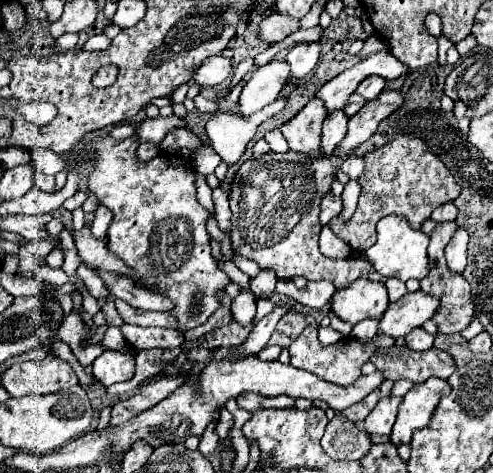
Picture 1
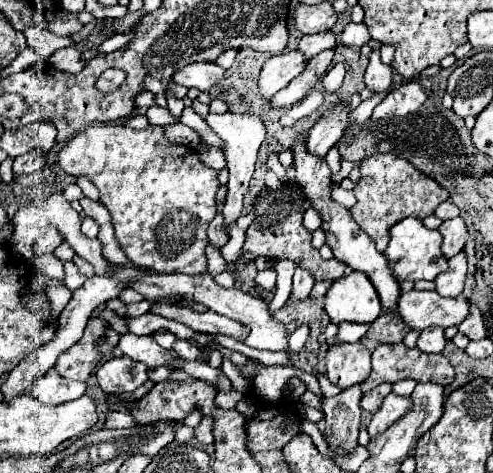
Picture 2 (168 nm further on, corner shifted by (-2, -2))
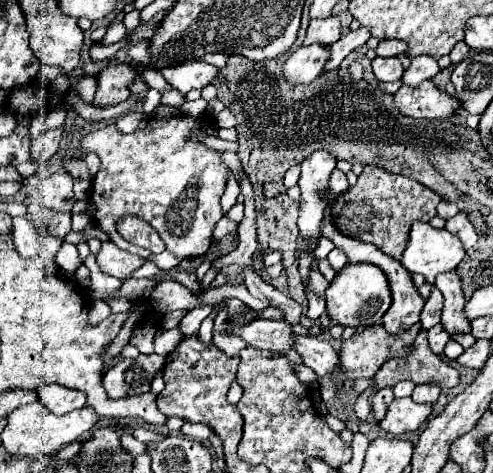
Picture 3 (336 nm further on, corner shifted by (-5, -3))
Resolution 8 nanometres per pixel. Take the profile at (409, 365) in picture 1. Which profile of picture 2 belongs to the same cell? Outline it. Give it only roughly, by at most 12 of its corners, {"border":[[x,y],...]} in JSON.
{"border":[[403,343],[373,351],[367,393],[381,383],[415,379],[449,385],[455,371],[445,355]]}

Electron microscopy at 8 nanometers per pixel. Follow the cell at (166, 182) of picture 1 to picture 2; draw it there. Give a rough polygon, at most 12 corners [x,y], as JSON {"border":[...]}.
{"border":[[163,127],[79,131],[139,269],[205,273],[217,171]]}

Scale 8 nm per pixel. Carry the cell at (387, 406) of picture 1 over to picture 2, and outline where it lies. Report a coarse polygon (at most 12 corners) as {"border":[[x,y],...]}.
{"border":[[389,393],[373,415],[371,437],[397,423],[409,409],[411,397]]}

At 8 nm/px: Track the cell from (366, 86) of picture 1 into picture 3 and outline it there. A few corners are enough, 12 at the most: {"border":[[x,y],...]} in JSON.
{"border":[[398,58],[372,60],[374,74],[380,82],[400,80],[404,68]]}

